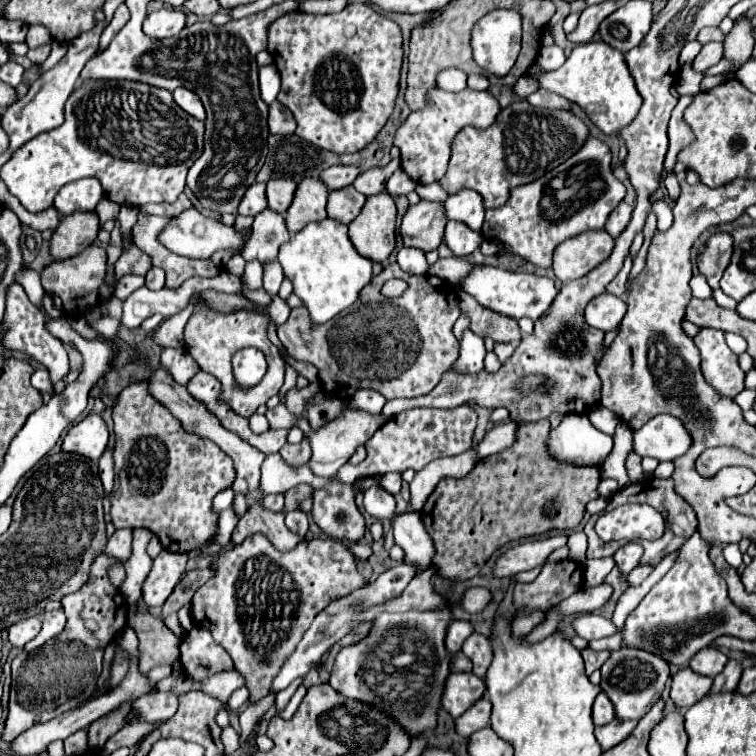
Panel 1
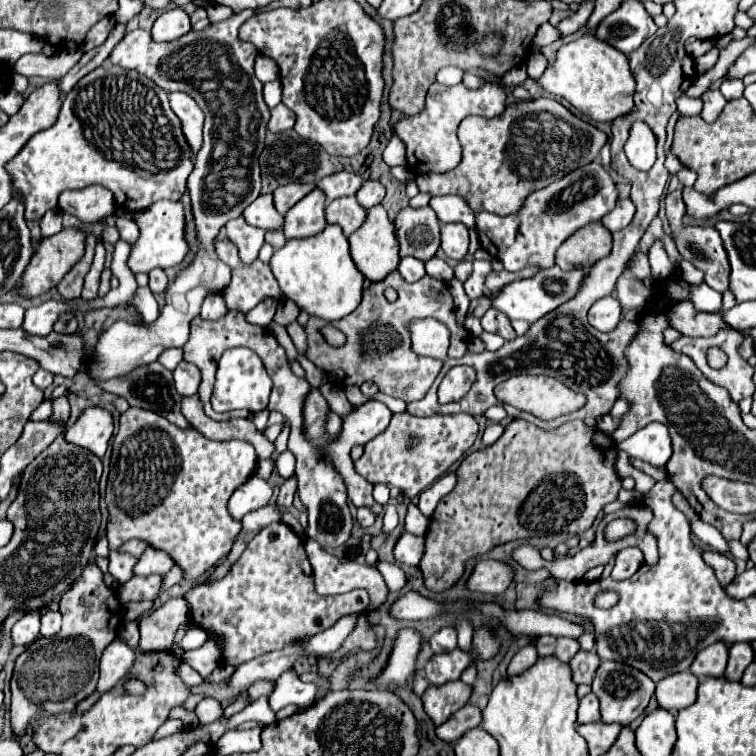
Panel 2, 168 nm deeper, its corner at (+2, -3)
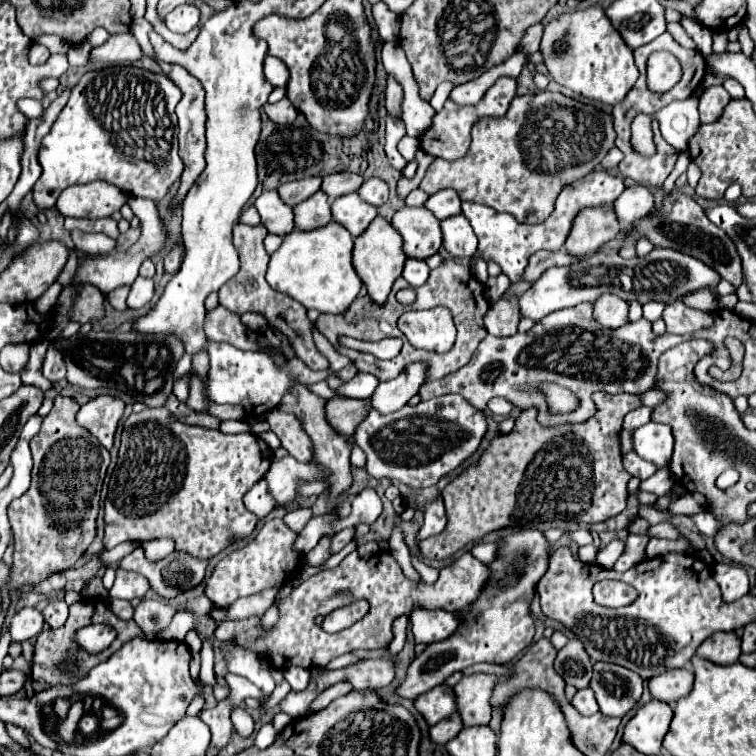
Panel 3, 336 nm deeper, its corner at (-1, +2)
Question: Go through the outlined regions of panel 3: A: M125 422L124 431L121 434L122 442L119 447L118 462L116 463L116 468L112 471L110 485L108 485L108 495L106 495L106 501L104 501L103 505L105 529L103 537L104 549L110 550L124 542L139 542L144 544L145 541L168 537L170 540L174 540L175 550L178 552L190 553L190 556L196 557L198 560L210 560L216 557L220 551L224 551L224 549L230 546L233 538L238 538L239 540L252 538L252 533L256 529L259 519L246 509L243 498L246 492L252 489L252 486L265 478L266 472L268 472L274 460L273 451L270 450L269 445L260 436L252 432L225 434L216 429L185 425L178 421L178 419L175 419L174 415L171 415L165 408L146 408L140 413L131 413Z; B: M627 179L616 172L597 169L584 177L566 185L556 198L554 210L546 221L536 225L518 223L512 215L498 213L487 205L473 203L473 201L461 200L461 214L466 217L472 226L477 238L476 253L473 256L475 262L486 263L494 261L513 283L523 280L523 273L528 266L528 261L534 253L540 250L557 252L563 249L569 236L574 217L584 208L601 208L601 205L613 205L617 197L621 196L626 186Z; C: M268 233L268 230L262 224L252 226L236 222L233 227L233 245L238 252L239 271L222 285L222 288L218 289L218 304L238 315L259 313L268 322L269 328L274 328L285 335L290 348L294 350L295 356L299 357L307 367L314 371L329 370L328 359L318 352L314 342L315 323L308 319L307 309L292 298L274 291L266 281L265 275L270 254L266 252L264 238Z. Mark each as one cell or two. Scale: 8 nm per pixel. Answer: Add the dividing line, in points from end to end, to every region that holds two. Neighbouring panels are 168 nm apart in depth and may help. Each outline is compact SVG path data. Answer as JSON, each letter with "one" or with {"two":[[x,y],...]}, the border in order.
{"A":"one","B":"one","C":"one"}

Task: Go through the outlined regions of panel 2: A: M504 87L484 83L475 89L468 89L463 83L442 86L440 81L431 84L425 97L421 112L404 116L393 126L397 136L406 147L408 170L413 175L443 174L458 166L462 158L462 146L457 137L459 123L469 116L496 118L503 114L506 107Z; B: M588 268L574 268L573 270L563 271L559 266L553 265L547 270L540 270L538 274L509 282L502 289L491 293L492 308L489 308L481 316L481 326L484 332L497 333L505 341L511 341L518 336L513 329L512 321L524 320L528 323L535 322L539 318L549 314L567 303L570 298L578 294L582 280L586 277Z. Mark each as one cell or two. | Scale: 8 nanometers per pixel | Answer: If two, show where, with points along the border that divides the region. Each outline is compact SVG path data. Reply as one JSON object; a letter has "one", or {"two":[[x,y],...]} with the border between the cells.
{"A":"one","B":{"two":[[492,307],[501,311],[511,321]]}}

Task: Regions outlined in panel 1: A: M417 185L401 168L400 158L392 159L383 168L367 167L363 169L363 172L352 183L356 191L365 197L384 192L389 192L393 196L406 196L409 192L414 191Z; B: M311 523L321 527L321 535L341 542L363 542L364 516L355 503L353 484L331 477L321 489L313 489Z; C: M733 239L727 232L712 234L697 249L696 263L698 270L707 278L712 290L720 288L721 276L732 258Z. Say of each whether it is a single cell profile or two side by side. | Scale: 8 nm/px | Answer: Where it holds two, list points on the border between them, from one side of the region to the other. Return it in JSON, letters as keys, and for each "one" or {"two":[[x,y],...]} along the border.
{"A":{"two":[[400,168],[398,167],[388,177],[385,185],[386,191]]},"B":"one","C":"one"}

